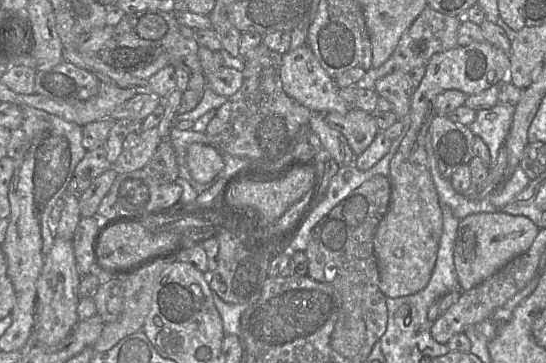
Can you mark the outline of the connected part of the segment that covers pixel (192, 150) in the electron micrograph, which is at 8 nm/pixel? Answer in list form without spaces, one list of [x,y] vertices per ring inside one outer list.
[[[192,143],[187,150],[187,163],[194,180],[212,181],[224,168],[221,153],[211,145]]]

